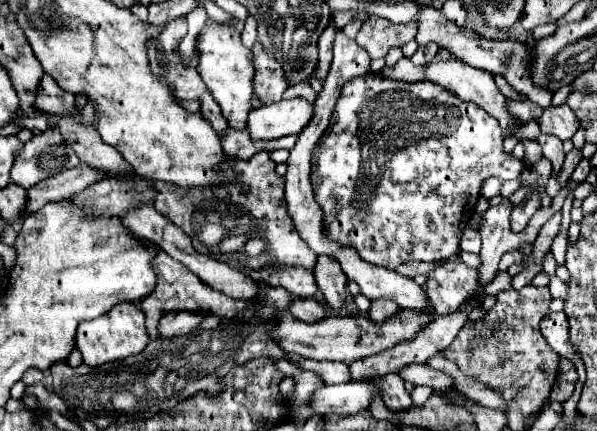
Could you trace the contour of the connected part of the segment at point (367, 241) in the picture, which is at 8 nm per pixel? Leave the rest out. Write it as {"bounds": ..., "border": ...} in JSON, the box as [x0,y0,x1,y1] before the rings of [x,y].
{"bounds":[311,75,525,269],"border":[[[361,75],[351,79],[343,91],[341,97],[337,101],[337,107],[333,111],[331,117],[331,125],[329,129],[323,133],[323,139],[319,141],[319,145],[315,147],[315,155],[313,155],[313,173],[311,173],[311,183],[313,183],[313,191],[317,195],[317,201],[321,203],[323,211],[325,211],[325,227],[327,227],[327,235],[329,239],[341,243],[341,245],[351,245],[359,251],[361,259],[373,265],[381,265],[387,269],[395,269],[401,263],[407,261],[439,261],[443,257],[451,257],[455,253],[459,253],[459,243],[461,243],[461,235],[465,225],[469,223],[469,219],[475,213],[475,197],[479,199],[479,191],[485,179],[489,177],[501,177],[501,179],[517,179],[523,171],[525,163],[519,161],[513,155],[507,155],[503,151],[503,135],[501,135],[501,127],[499,123],[487,115],[487,111],[483,111],[481,107],[477,107],[471,101],[461,101],[457,95],[445,91],[443,87],[435,87],[435,83],[399,83],[395,79],[383,79],[381,75]]]}

